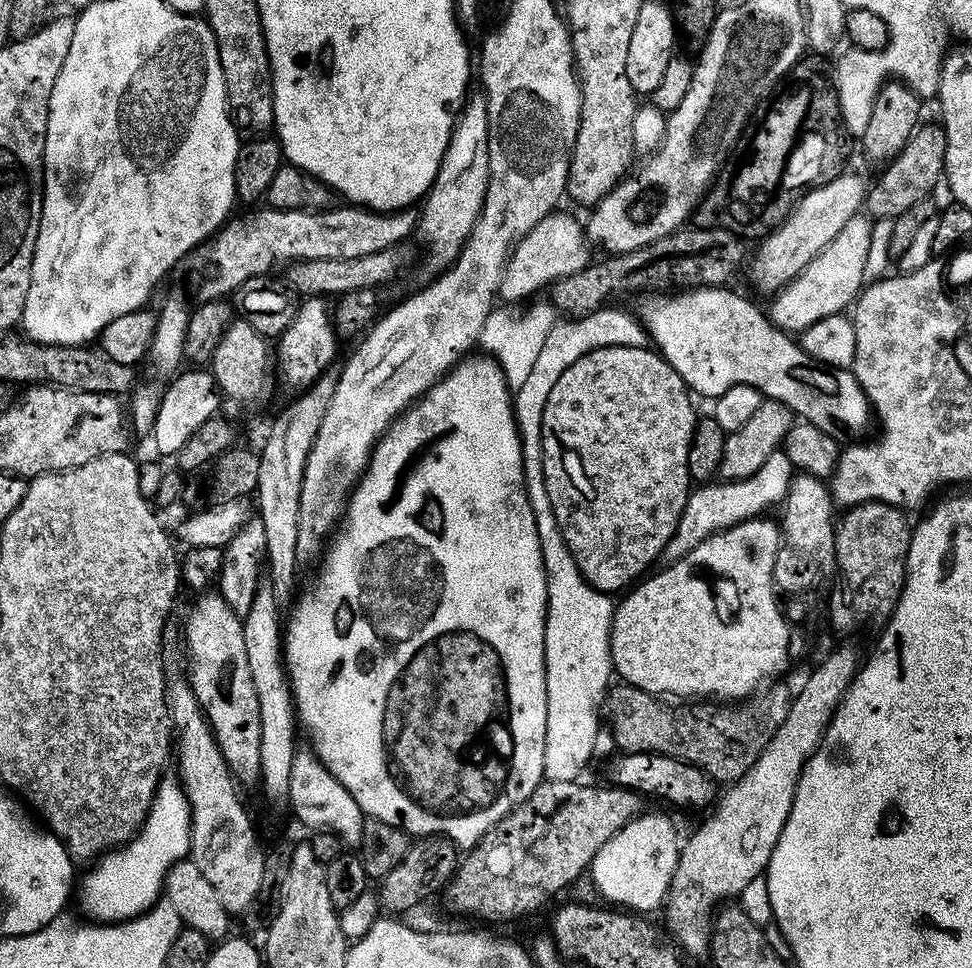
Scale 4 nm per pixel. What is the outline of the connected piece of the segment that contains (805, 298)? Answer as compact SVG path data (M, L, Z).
M857 214L842 226L842 230L785 288L773 297L769 317L776 327L787 332L801 332L816 321L843 313L865 287L863 268L870 248L873 221L867 215Z

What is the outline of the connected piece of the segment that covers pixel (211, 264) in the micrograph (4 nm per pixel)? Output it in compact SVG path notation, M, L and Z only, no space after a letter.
M337 206L329 212L283 212L265 207L264 212L244 216L241 220L229 219L211 238L197 244L178 265L178 273L184 279L183 287L193 301L222 300L231 297L237 288L255 276L269 275L275 264L281 266L298 260L314 258L362 258L362 254L374 254L378 250L397 247L418 226L418 216L412 210L373 212L363 206Z

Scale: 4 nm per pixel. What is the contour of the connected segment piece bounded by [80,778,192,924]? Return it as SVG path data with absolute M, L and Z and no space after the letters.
M172 778L161 779L160 785L156 787L156 797L152 799L152 808L148 812L148 817L144 819L144 827L136 833L126 844L117 847L115 850L106 852L103 856L99 857L87 869L88 873L80 880L80 908L85 912L87 919L92 922L99 922L102 924L115 924L117 922L123 922L125 920L133 920L135 916L142 916L157 900L161 899L162 893L164 892L164 880L168 876L168 872L179 860L185 859L189 855L192 846L192 809L188 807L188 799L184 796L184 789L179 779Z

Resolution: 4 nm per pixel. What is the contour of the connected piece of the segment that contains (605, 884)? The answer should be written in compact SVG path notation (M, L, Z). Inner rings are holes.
M647 812L609 838L606 846L602 846L592 859L590 869L590 877L597 890L609 900L605 900L609 905L640 914L648 914L644 912L663 905L682 847L681 841L676 841L675 826L662 813Z

